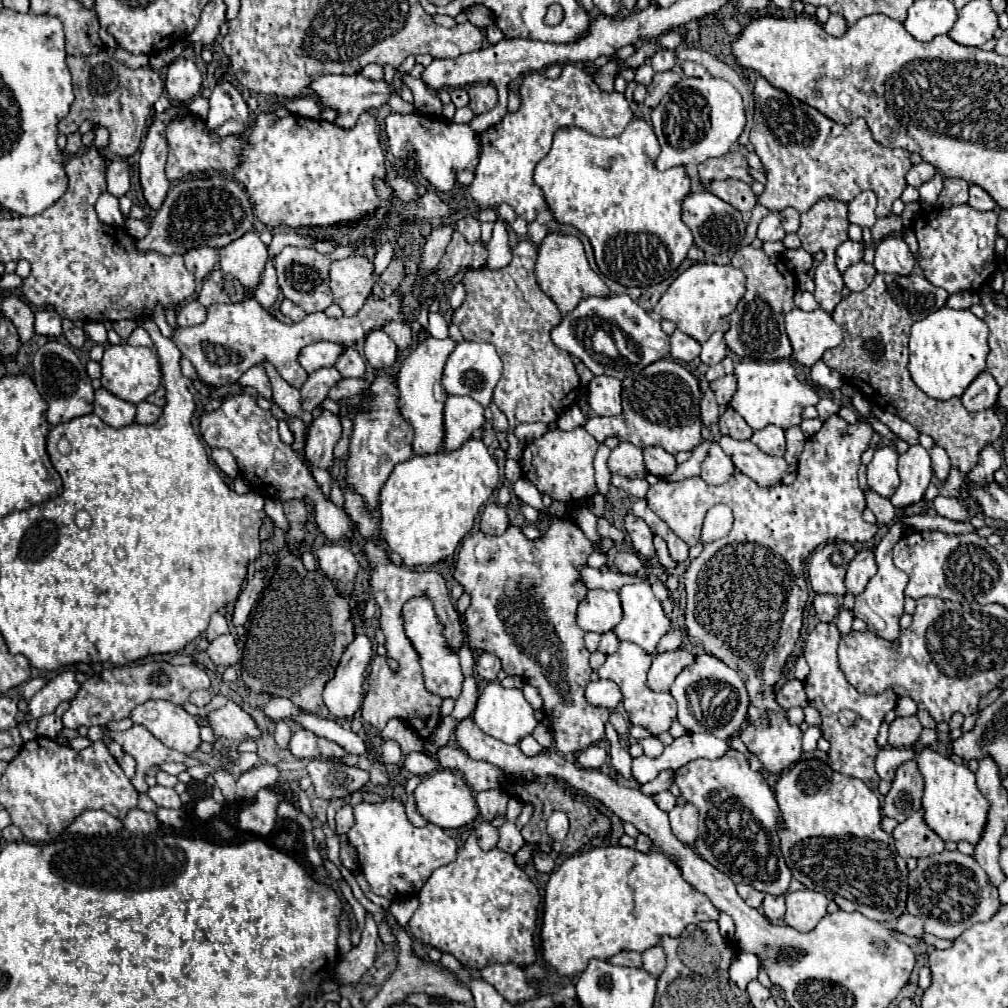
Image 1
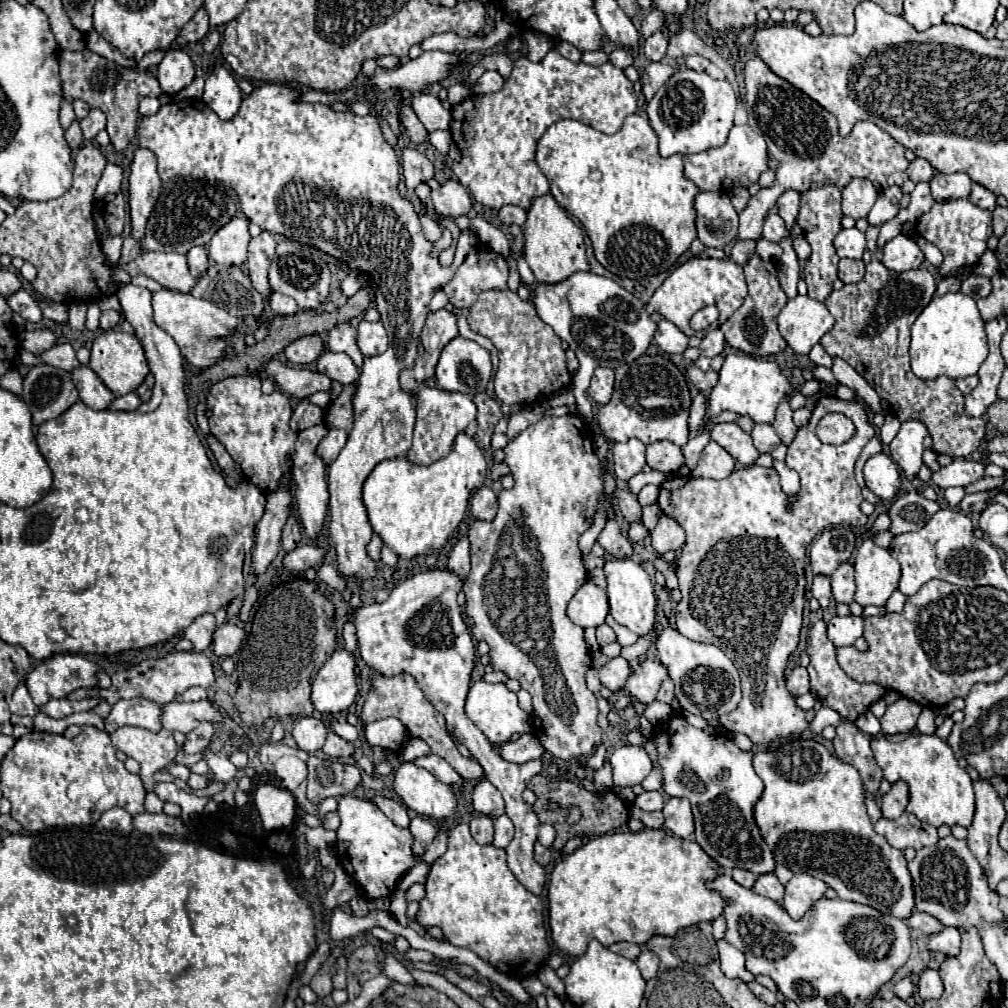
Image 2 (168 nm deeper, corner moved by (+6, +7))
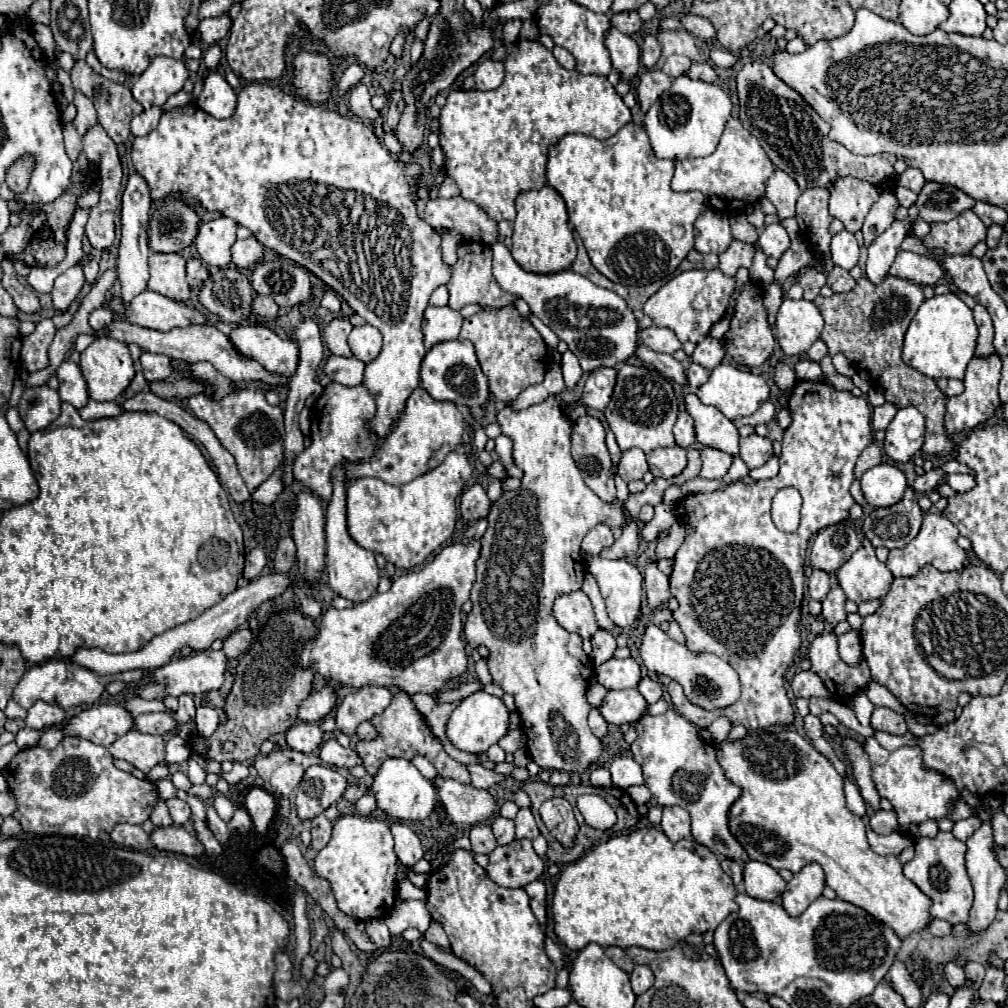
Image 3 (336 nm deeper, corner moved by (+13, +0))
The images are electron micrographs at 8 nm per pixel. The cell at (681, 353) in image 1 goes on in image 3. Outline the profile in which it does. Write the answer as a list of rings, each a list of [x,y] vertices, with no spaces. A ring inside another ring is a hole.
[[[648,327],[648,329],[642,329],[640,331],[640,339],[644,341],[646,347],[650,347],[652,351],[656,353],[668,353],[672,355],[674,351],[678,351],[682,347],[682,343],[678,341],[678,337],[666,329],[666,327]]]

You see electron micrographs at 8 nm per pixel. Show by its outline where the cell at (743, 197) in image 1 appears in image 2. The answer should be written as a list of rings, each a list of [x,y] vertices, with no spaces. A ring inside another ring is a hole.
[[[735,188],[733,194],[731,194],[731,202],[733,202],[733,206],[735,206],[737,212],[743,212],[745,206],[747,206],[747,202],[749,202],[749,192],[745,188]]]

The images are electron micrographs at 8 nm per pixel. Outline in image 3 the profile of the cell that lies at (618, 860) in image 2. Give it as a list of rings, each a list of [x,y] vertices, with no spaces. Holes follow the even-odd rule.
[[[644,827],[630,835],[614,835],[608,841],[598,843],[562,871],[552,897],[554,933],[568,951],[580,951],[588,943],[596,943],[604,949],[612,945],[622,949],[636,945],[662,951],[674,947],[690,933],[714,931],[728,913],[738,909],[734,895],[736,887],[732,885],[732,879],[722,871],[710,849],[704,849],[704,845],[698,845],[696,849],[696,841],[692,839],[672,843],[660,829]]]

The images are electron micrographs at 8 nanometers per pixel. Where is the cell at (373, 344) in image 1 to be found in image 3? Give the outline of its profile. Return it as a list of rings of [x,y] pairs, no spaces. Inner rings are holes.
[[[372,325],[354,327],[348,337],[348,345],[356,359],[360,359],[362,363],[370,363],[378,357],[380,349],[382,349],[382,335]]]

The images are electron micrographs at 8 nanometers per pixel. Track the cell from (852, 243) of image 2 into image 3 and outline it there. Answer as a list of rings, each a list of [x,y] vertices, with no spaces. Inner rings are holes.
[[[840,231],[832,237],[830,243],[830,251],[832,251],[832,261],[834,265],[842,267],[842,269],[852,269],[858,263],[860,257],[860,247],[858,241],[854,239],[854,235],[850,231]]]

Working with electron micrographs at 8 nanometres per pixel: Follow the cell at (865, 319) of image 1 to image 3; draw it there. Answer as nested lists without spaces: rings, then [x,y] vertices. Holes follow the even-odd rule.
[[[888,275],[880,283],[860,277],[852,291],[834,293],[830,299],[818,295],[814,305],[826,321],[820,339],[826,343],[828,355],[842,353],[854,369],[864,371],[870,377],[870,383],[884,393],[886,401],[898,409],[916,407],[926,419],[926,455],[948,457],[954,451],[954,443],[944,427],[948,397],[938,389],[934,379],[916,373],[916,369],[908,369],[902,361],[904,333],[922,301],[924,293],[920,285]]]

